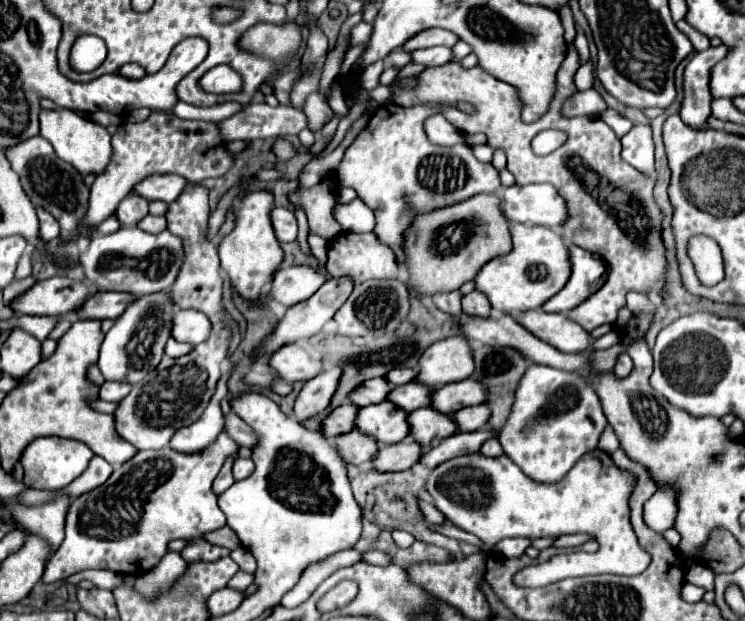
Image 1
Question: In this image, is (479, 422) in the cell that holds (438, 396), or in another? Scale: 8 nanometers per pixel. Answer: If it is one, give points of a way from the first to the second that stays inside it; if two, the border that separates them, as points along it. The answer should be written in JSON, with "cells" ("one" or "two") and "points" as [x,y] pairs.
{"cells":"two","points":[[452,414],[459,411],[459,409],[463,409],[463,407],[470,407],[486,403]]}

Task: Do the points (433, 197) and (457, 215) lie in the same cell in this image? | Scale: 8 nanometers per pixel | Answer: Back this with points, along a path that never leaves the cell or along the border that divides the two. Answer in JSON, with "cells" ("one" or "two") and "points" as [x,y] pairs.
{"cells":"two","points":[[404,244],[404,234],[406,234],[407,229],[412,225],[412,220],[415,220],[417,215],[462,203],[473,197],[473,195],[499,193]]}

